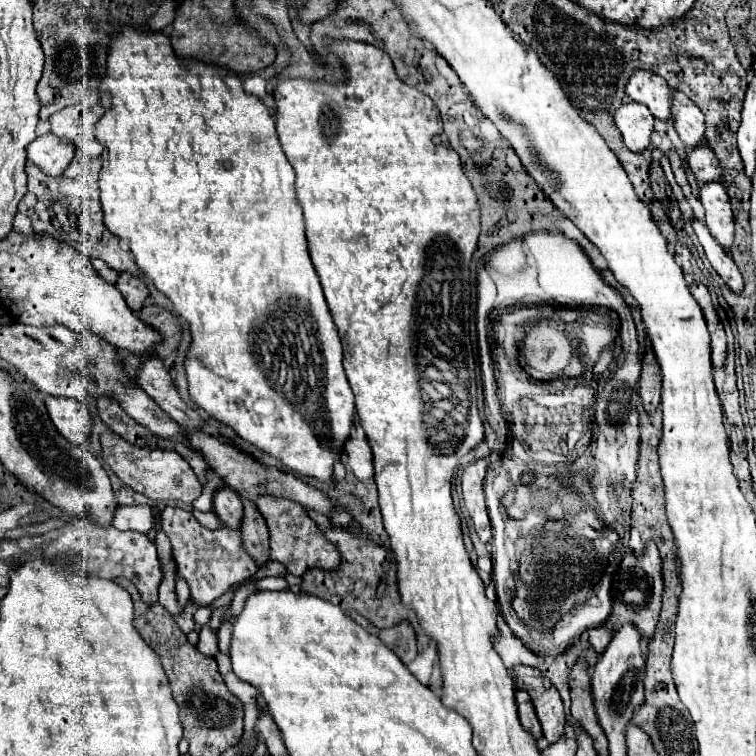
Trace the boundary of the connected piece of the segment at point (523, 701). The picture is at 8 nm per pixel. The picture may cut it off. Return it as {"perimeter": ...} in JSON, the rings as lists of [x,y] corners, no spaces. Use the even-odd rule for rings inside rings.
{"perimeter":[[[517,691],[515,693],[515,703],[517,703],[519,719],[521,719],[521,725],[525,727],[525,731],[529,731],[535,739],[541,739],[543,737],[541,725],[539,725],[539,719],[535,715],[535,709],[533,709],[533,703],[531,703],[529,695],[525,691]]]}

